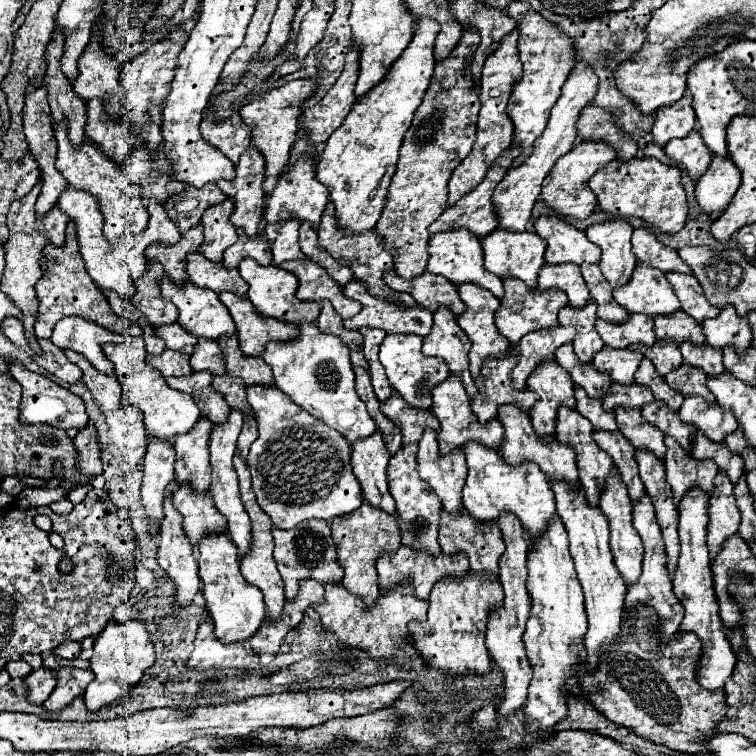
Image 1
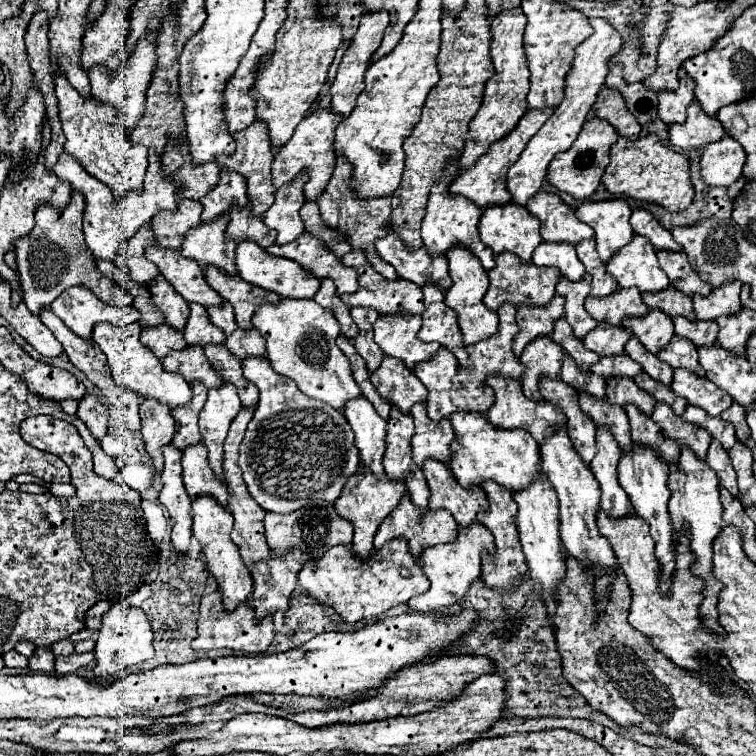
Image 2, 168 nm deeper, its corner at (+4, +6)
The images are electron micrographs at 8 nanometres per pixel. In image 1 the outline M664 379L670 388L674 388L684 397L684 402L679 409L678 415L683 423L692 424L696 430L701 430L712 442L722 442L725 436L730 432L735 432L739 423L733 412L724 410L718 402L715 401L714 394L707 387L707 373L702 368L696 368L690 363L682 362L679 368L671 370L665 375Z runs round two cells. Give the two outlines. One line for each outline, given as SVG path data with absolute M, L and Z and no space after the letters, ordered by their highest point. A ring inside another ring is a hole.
M684 361L679 368L667 373L664 379L670 388L674 388L683 397L693 394L701 396L708 402L715 401L714 394L707 387L707 373L702 368L696 368Z
M687 395L678 415L683 423L692 424L712 442L722 442L730 432L735 432L739 423L733 412L724 410L716 401L708 402L698 395Z

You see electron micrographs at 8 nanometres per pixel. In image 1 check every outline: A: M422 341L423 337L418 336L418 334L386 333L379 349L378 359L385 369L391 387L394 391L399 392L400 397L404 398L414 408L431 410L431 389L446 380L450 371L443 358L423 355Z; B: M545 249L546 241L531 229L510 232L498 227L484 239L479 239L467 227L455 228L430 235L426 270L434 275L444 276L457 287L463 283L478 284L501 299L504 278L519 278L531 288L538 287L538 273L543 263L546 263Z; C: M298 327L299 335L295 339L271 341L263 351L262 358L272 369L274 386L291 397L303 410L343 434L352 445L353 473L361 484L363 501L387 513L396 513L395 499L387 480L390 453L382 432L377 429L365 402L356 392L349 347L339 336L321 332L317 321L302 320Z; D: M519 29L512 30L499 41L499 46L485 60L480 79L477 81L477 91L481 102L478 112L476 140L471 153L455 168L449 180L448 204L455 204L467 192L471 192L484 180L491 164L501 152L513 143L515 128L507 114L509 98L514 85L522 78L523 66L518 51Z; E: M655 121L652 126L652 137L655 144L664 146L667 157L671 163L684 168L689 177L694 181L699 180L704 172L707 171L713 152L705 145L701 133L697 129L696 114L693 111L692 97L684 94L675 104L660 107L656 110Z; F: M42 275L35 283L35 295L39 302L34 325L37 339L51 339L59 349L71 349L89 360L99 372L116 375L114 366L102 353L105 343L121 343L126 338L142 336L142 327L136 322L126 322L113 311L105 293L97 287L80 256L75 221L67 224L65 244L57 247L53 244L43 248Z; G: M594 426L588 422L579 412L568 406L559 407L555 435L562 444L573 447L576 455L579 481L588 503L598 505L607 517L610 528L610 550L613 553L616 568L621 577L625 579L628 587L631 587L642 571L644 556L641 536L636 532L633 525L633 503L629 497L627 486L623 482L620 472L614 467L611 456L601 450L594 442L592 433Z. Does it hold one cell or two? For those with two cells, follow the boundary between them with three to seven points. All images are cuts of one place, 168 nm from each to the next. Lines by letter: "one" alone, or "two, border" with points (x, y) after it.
A: one
B: two, border (480, 239), (483, 264), (501, 279)
C: two, border (378, 429), (367, 437), (358, 439), (352, 445)
D: one
E: two, border (696, 128), (683, 137), (673, 137), (664, 147)
F: two, border (127, 337), (96, 323), (92, 319), (72, 314), (63, 316), (52, 327), (50, 338)
G: two, border (614, 467), (608, 473), (602, 485), (598, 504)

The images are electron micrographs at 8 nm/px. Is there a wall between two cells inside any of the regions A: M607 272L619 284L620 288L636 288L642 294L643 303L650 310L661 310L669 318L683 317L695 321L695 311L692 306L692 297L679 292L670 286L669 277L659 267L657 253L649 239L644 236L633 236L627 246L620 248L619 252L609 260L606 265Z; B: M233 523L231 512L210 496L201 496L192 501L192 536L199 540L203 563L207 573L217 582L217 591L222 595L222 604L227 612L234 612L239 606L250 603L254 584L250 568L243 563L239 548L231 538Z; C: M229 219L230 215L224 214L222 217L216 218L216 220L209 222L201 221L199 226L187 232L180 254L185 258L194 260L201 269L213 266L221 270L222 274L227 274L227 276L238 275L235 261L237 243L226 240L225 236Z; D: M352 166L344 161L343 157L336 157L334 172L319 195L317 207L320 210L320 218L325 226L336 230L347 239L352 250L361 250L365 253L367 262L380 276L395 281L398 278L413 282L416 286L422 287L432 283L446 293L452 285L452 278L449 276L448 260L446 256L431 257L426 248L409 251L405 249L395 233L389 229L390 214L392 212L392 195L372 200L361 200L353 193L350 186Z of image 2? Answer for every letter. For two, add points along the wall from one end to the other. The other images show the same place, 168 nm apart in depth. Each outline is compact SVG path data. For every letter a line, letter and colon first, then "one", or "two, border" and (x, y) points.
A: two, border (669, 287), (656, 293), (646, 292), (642, 295)
B: one
C: one
D: two, border (388, 228), (387, 233), (374, 242), (374, 249), (394, 269), (398, 277)

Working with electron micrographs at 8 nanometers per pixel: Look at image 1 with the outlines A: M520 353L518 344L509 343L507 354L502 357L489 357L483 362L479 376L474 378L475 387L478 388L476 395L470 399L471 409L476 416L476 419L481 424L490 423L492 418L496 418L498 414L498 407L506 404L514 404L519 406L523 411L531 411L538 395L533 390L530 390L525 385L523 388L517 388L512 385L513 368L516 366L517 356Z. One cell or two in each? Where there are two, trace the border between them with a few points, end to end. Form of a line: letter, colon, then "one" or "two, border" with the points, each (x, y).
A: one

